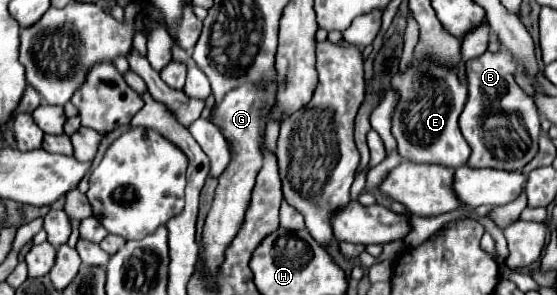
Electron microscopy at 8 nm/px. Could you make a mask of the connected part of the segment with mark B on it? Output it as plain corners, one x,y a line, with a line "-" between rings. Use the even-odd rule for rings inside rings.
507,51
499,53
483,53
481,57
469,59
465,63
467,79
469,79
469,99
467,105
459,117
459,127
465,137
465,141
471,147
471,157
467,161
469,167
491,167
491,169
503,169
503,171
519,171
523,169
539,151
539,133
541,133
541,119
539,111
535,107
535,101
515,83
513,73
517,65

